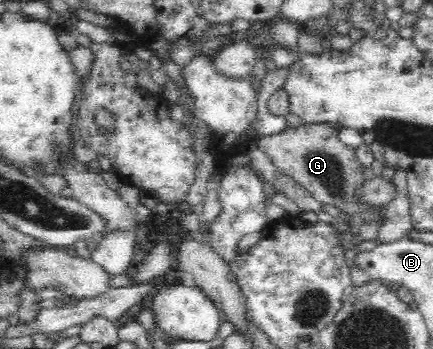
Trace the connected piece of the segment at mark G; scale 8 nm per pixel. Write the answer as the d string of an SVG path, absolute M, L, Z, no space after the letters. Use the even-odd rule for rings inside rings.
M302 122L297 127L286 127L280 133L257 137L256 144L260 150L268 155L274 165L305 187L319 203L327 203L327 205L335 207L337 211L341 211L341 213L351 219L353 217L370 218L379 227L384 224L384 207L369 203L361 196L361 187L366 183L363 176L365 166L359 162L355 148L349 147L341 141L338 126L324 123L306 124Z

